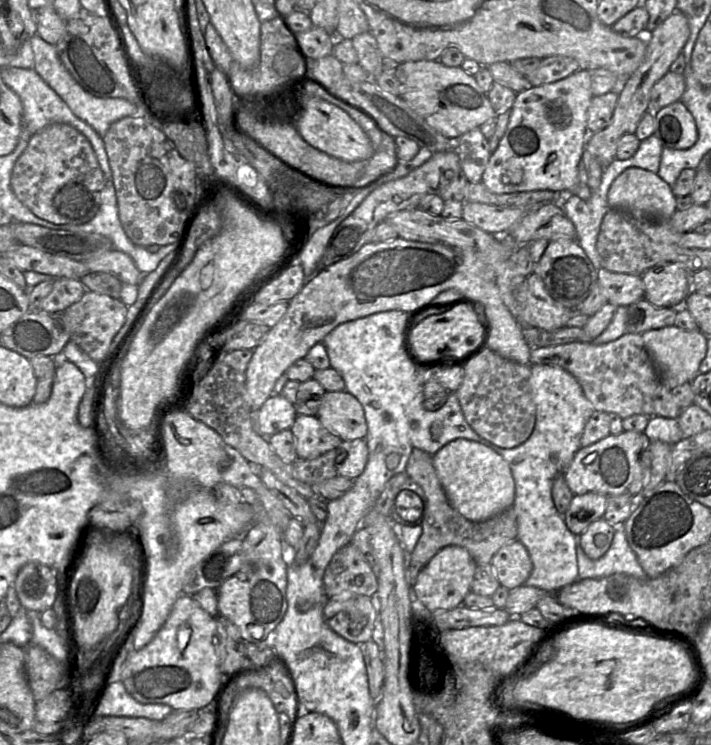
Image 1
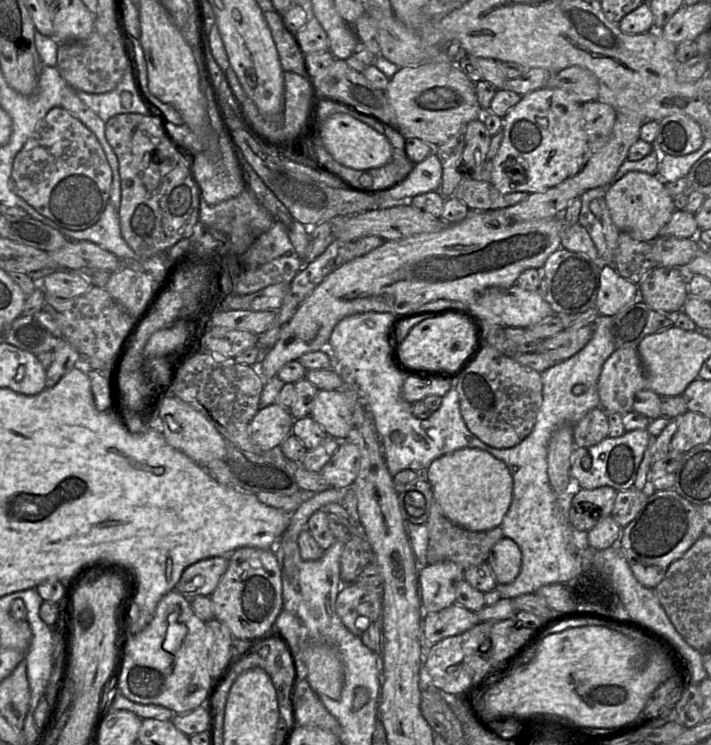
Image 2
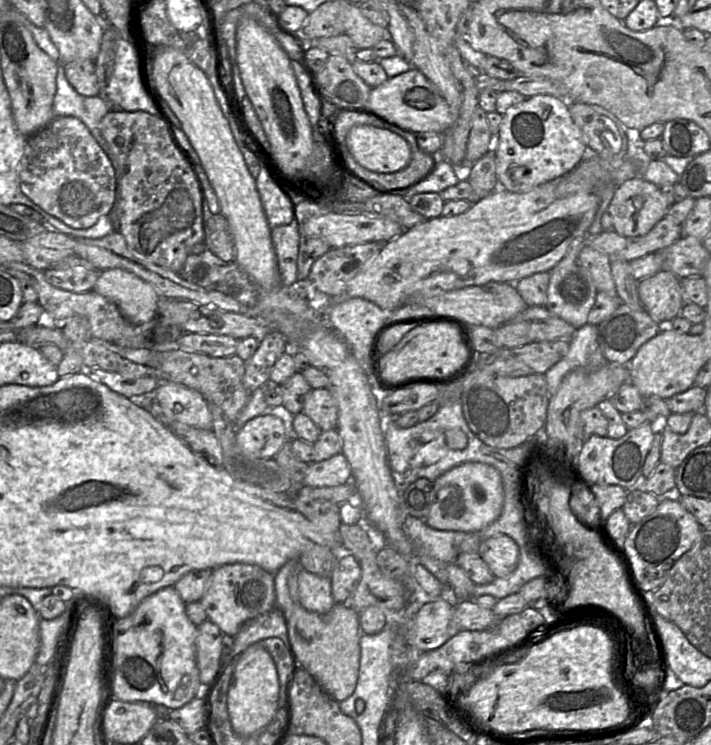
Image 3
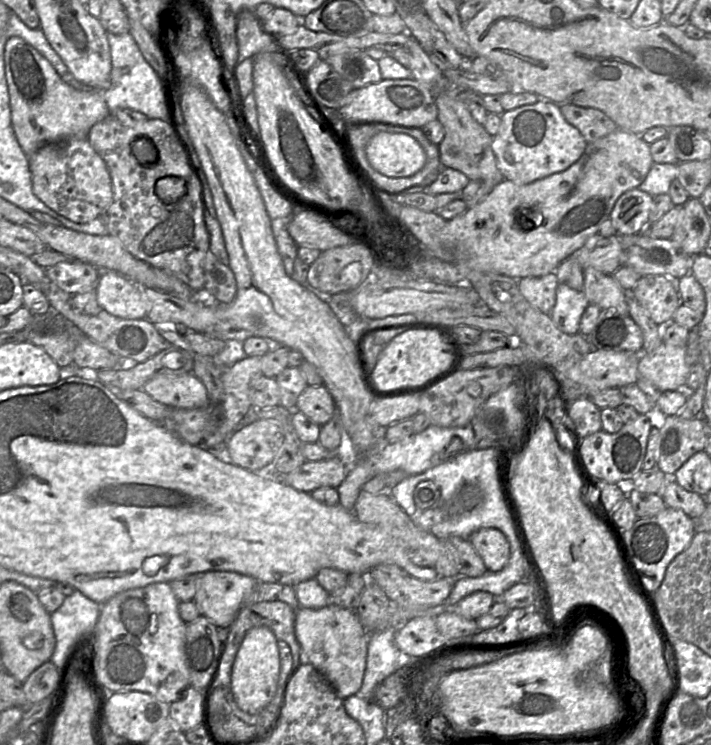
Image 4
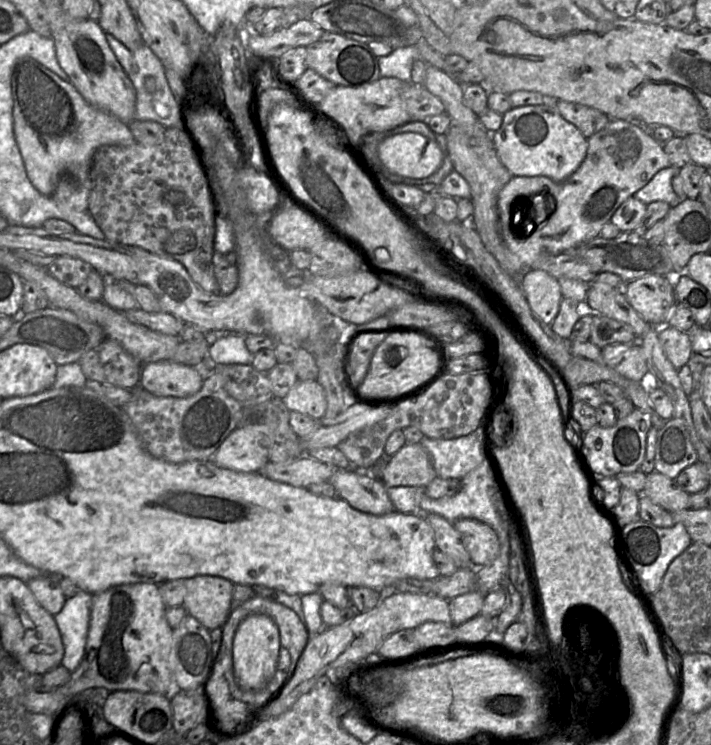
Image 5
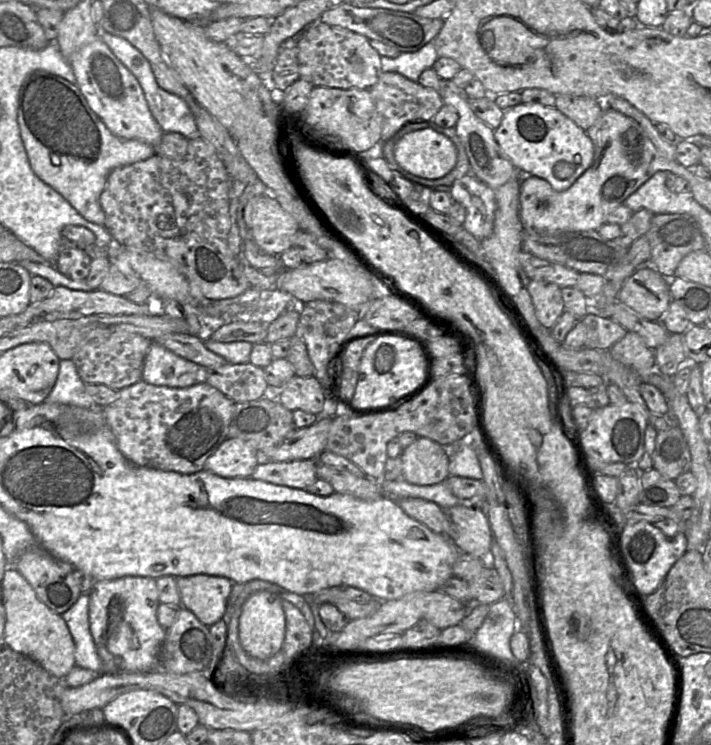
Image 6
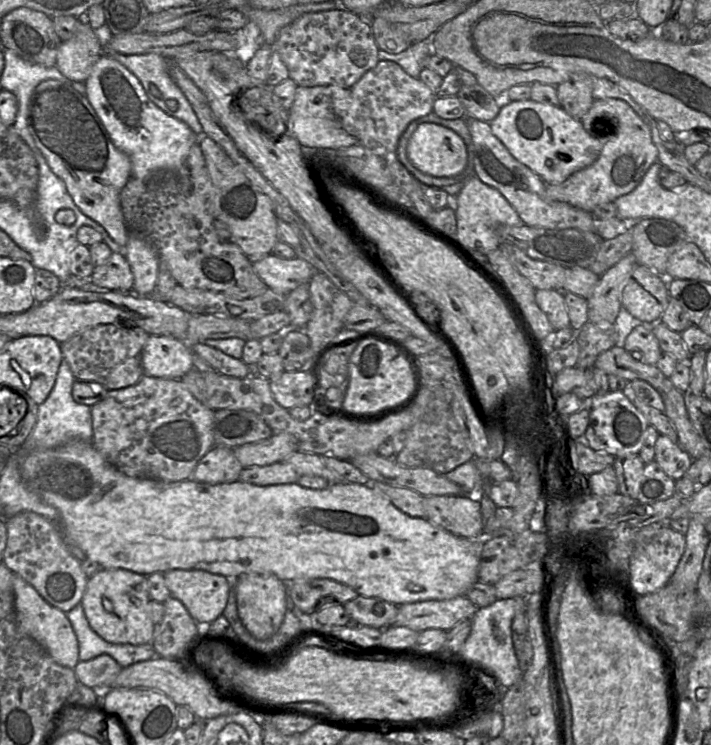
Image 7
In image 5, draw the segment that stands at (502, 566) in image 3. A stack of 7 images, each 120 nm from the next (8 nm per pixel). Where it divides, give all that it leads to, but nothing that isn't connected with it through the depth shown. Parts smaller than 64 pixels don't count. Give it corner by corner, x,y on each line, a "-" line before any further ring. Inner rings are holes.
463,518
454,521
453,525
475,569
490,565
497,558
500,551
498,536
488,524

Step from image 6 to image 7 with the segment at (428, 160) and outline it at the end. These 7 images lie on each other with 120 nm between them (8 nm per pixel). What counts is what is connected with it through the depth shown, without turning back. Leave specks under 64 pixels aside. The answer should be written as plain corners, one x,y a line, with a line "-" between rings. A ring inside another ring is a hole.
433,123
418,126
407,144
406,152
418,170
438,178
457,176
468,163
463,139
454,131

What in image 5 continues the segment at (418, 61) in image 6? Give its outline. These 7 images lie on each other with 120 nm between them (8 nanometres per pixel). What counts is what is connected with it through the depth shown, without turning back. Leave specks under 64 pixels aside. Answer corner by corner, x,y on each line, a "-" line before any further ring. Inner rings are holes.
416,46
394,49
391,54
379,57
380,76
411,82
412,65
419,58
421,57

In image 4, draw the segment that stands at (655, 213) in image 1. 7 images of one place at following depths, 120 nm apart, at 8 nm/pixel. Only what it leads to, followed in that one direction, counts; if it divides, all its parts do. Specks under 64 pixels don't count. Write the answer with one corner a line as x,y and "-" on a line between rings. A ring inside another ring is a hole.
634,188
624,192
616,201
610,219
617,234
635,235
641,233
649,224
653,196

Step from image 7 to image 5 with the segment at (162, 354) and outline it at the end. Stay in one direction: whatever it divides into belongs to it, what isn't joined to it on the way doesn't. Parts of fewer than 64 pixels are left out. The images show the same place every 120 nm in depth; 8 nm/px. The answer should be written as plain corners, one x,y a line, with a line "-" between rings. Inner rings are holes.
165,360
144,363
139,386
156,396
185,398
196,394
203,383
195,367

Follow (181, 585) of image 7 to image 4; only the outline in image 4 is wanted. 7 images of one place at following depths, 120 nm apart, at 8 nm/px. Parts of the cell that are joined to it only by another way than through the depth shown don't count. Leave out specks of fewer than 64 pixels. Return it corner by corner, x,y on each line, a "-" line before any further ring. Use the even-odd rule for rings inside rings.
208,571
195,575
193,601
200,615
207,617
217,628
231,626
257,582
262,582
232,571

